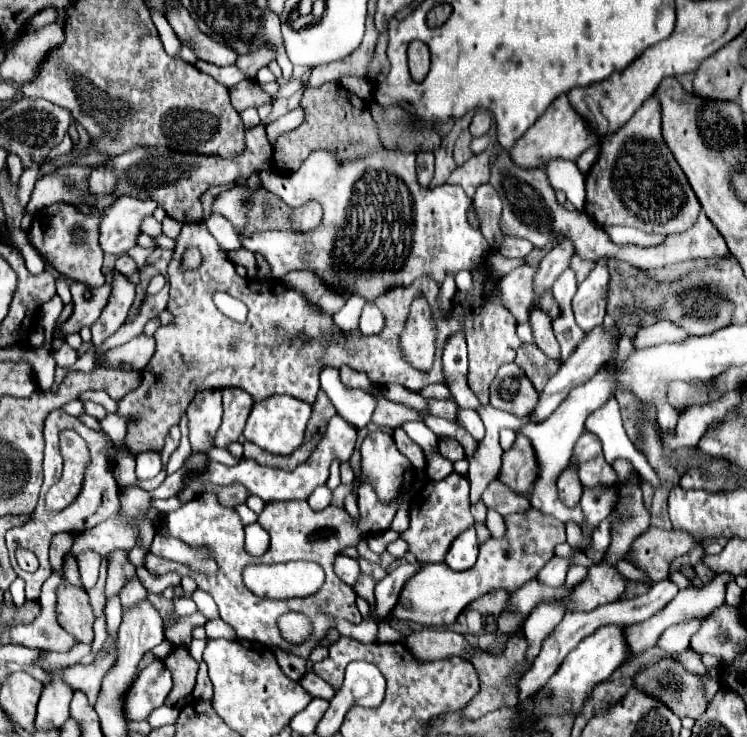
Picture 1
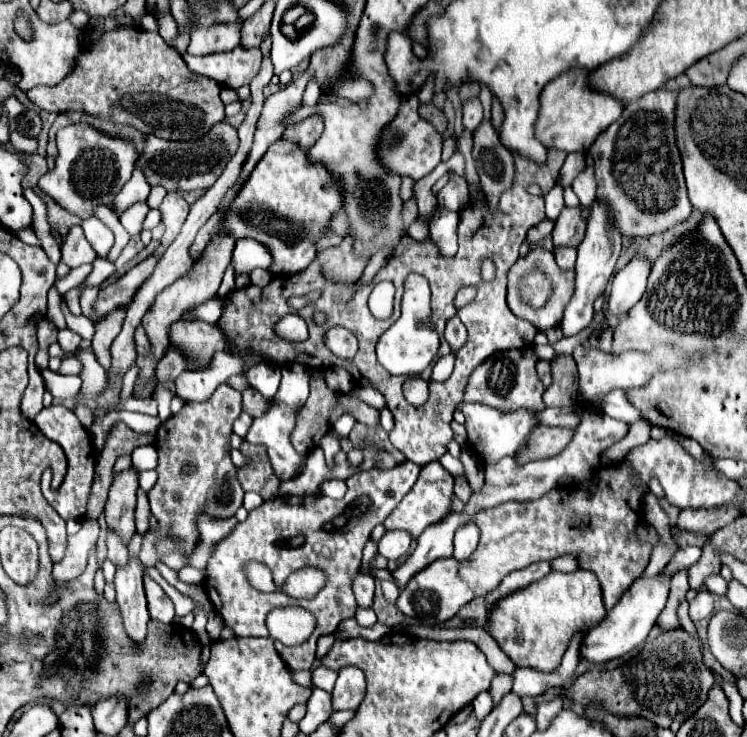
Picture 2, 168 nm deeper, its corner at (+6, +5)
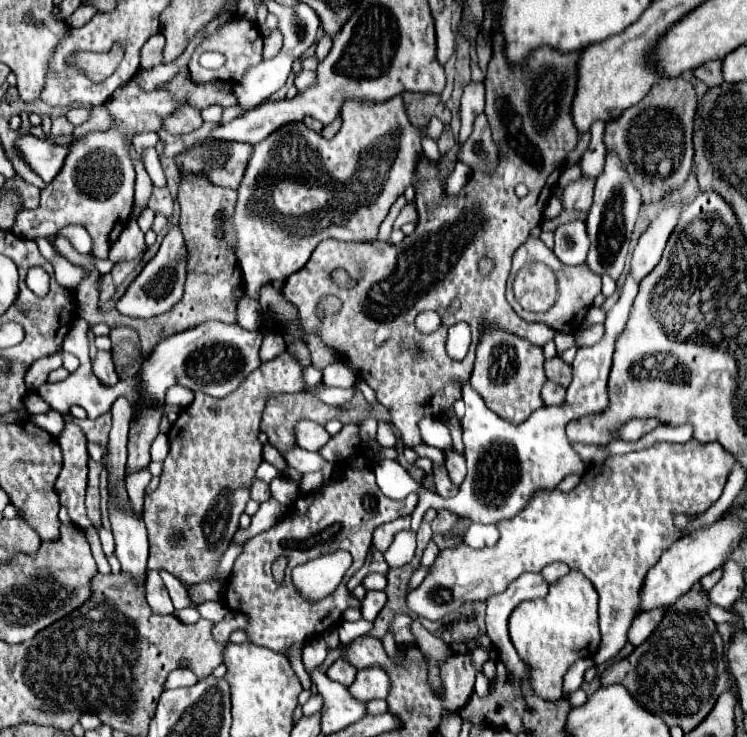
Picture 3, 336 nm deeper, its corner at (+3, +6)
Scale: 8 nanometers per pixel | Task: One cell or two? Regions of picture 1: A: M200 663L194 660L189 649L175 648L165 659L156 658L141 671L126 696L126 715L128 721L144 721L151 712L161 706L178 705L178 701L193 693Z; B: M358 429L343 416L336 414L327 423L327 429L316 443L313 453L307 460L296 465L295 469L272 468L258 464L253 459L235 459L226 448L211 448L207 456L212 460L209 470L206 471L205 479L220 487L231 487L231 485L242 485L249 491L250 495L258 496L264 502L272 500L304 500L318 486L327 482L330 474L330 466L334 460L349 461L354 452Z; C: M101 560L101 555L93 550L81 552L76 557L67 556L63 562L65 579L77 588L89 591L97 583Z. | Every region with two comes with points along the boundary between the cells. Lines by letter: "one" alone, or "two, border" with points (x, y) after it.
A: two, border (163, 659), (162, 661), (171, 675), (171, 689), (164, 700), (164, 704)
B: two, border (240, 459), (233, 464), (212, 461)
C: two, border (76, 557), (75, 561), (84, 588)

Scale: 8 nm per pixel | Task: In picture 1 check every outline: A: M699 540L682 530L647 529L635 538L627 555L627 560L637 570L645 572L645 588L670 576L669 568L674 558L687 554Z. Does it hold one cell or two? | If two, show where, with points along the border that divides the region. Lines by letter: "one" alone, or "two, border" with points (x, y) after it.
A: one

